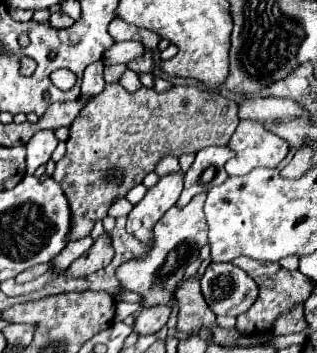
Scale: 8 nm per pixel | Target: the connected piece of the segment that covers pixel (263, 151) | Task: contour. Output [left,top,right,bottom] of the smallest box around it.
[225,121,289,175]

